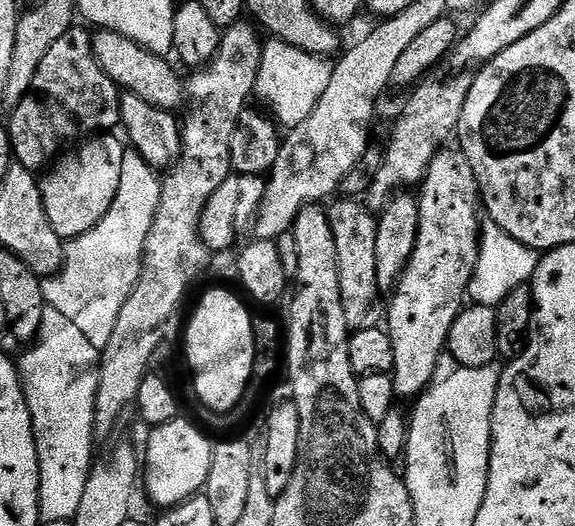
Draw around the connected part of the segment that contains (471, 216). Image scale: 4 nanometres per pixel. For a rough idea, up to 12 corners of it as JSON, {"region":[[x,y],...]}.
{"region":[[460,147],[419,185],[389,304],[394,397],[429,387],[481,249]]}

